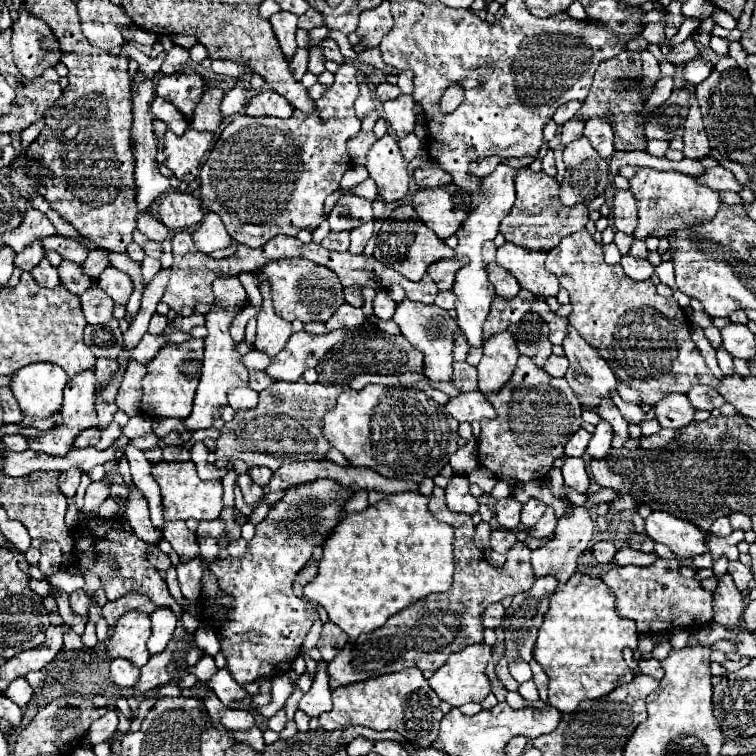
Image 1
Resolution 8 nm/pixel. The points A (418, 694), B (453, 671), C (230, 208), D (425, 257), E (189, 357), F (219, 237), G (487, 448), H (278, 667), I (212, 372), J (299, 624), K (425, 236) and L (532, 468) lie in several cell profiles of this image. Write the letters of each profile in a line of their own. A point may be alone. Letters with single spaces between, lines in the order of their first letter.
A
B
C
D K
E
F
G L
H J
I

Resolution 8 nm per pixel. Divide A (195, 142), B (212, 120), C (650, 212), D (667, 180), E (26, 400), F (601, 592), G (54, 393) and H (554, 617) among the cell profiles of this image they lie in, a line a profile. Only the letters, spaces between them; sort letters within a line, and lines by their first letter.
A
B
C D
E G
F H

